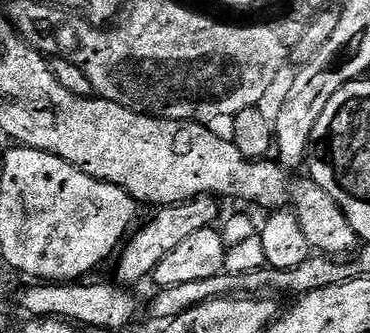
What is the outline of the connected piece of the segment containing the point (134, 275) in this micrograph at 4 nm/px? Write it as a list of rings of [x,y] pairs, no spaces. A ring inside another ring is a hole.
[[[208,196],[194,198],[192,202],[178,202],[175,206],[162,207],[156,213],[159,215],[144,230],[130,235],[129,241],[126,243],[126,246],[128,245],[127,251],[125,251],[125,246],[122,253],[118,255],[118,258],[120,257],[120,280],[123,282],[143,282],[147,278],[148,281],[154,275],[157,264],[161,264],[161,260],[165,260],[165,256],[169,256],[169,252],[173,252],[173,248],[179,247],[188,236],[193,236],[193,232],[210,230],[220,221],[218,205],[220,206],[220,203],[214,197]]]

